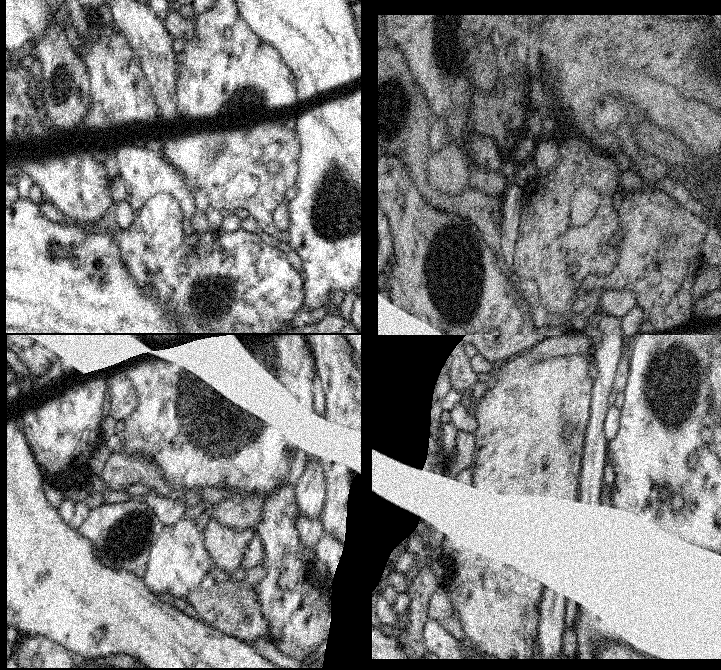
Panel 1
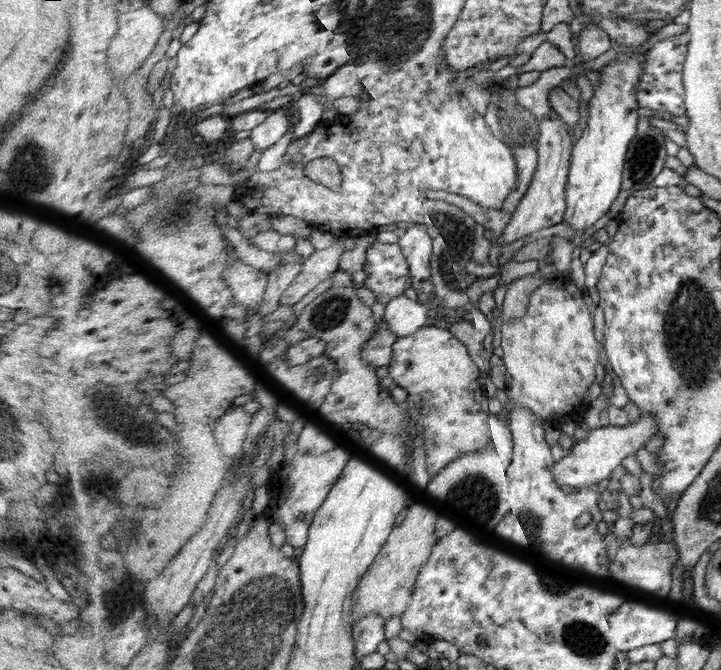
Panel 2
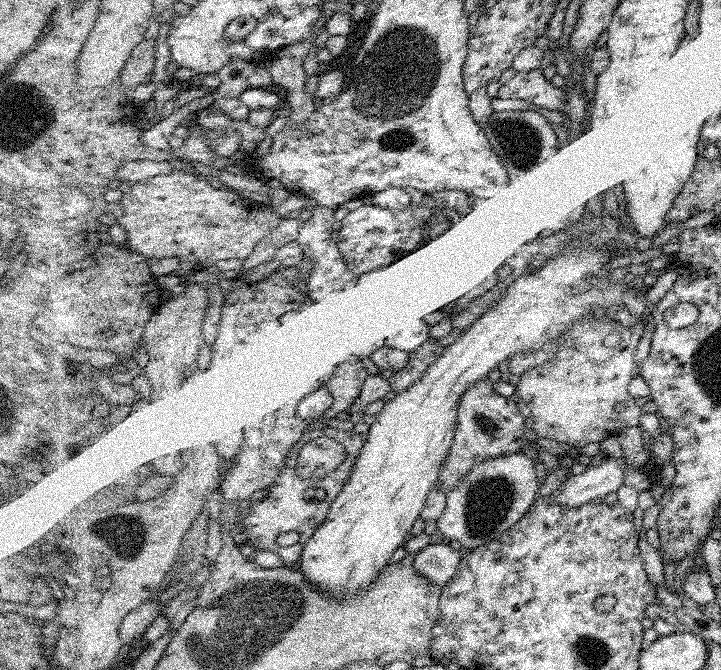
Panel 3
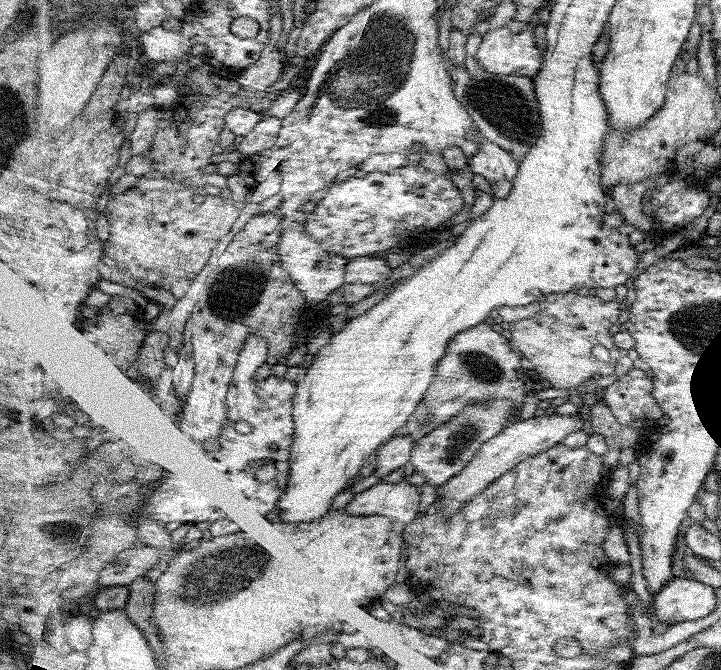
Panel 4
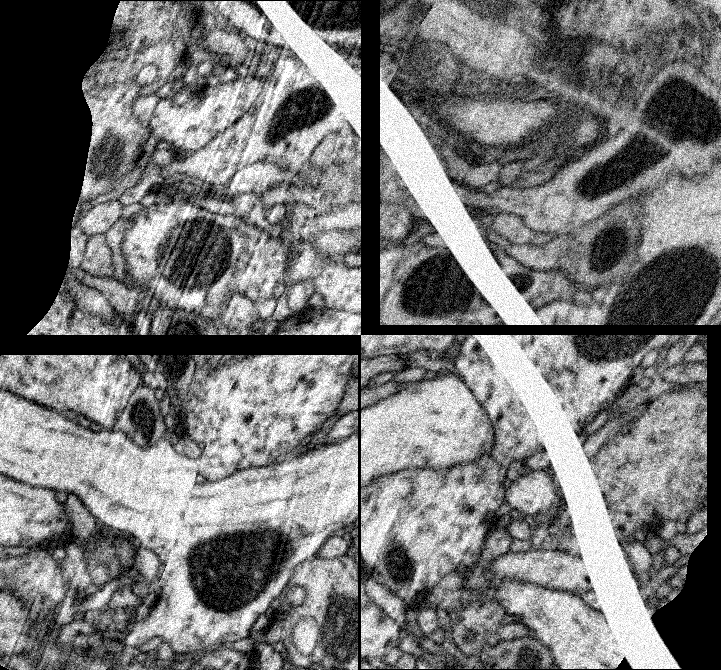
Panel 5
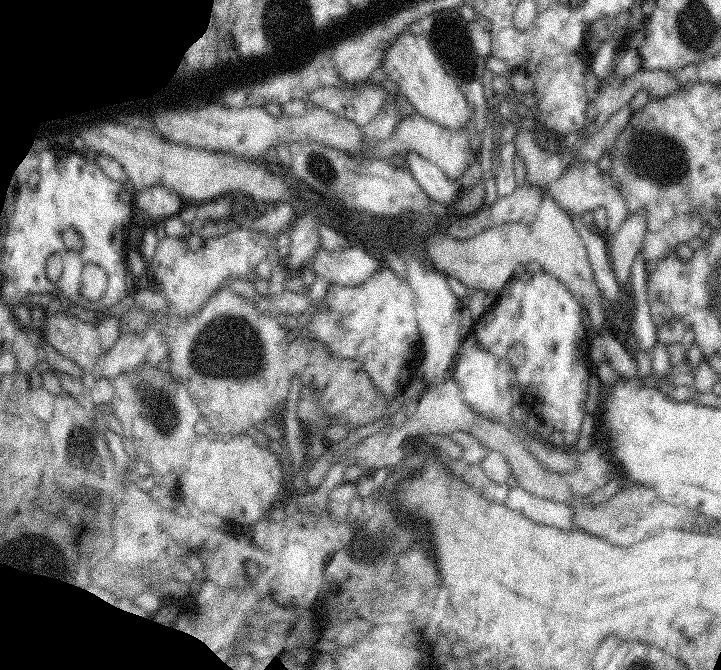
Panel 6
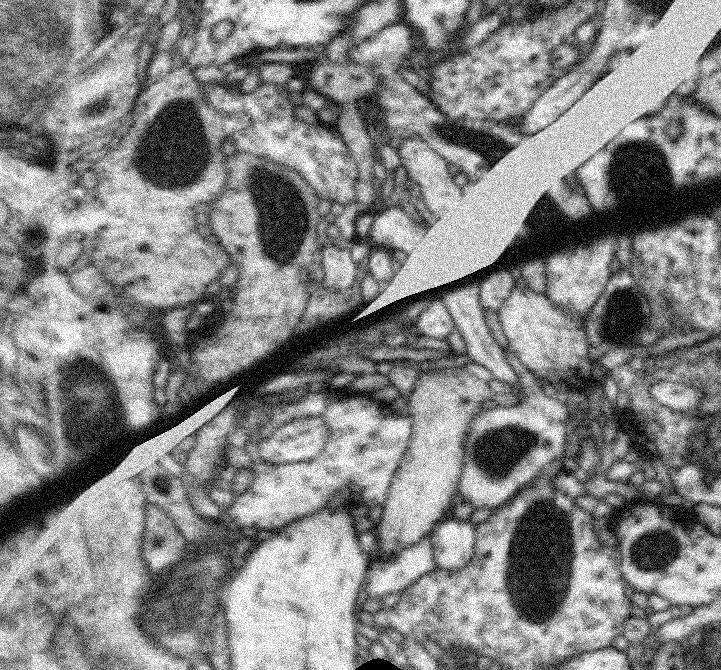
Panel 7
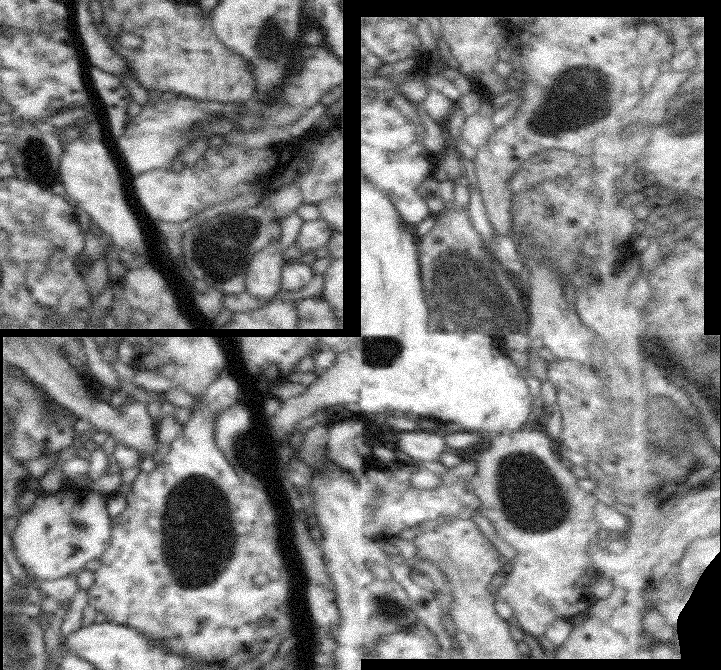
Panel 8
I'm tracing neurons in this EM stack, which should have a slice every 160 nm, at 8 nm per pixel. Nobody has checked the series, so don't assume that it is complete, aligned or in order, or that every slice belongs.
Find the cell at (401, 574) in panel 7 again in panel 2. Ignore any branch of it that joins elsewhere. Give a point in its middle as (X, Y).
(370, 633)

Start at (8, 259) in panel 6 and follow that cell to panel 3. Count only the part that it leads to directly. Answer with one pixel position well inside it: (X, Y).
(199, 43)

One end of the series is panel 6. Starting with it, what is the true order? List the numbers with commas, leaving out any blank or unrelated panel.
6, 7, 8, 2, 3, 4, 1, 5

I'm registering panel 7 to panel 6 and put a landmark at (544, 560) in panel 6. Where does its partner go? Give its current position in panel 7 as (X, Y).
(121, 541)

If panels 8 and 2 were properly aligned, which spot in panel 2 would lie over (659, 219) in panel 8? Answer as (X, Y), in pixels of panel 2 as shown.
(38, 565)

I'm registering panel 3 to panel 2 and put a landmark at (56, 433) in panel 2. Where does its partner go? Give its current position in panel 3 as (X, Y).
(50, 417)

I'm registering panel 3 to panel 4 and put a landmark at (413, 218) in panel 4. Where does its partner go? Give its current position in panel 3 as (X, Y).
(409, 242)

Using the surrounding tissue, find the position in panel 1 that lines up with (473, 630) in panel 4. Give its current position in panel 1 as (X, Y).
(28, 34)

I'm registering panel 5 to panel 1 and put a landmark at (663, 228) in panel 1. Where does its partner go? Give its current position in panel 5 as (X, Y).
(307, 98)

